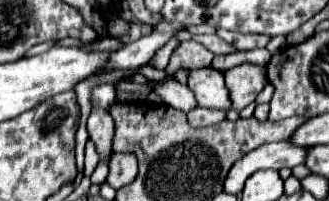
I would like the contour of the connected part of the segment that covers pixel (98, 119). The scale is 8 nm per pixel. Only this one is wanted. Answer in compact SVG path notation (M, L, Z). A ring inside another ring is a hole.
M93 106L91 116L87 120L87 132L89 138L97 144L99 156L107 158L111 154L111 142L113 142L113 118L109 110Z

